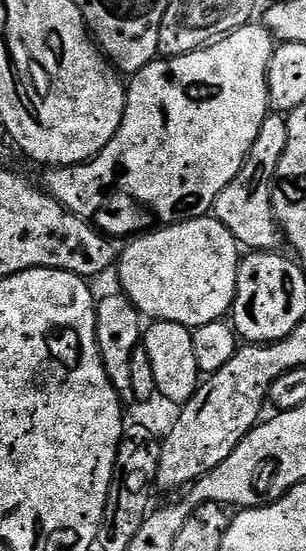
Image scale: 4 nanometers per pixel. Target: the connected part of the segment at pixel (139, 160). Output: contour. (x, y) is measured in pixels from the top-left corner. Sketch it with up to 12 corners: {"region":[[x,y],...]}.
{"region":[[263,24],[131,75],[118,132],[43,189],[213,213],[270,113]]}

